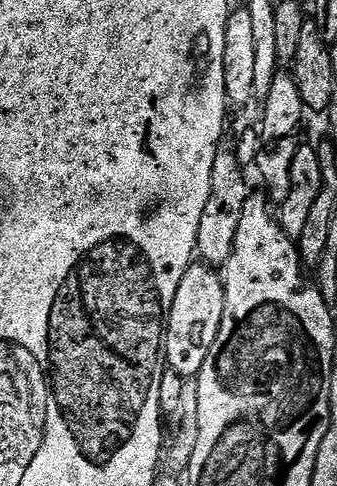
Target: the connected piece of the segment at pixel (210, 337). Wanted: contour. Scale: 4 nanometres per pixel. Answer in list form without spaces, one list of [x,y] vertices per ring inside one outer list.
[[[195,261],[185,273],[167,321],[166,338],[172,352],[187,351],[190,347],[210,349],[217,341],[217,333],[221,329],[221,321],[227,309],[227,288],[220,272],[218,275],[215,271],[218,270],[214,266]]]

